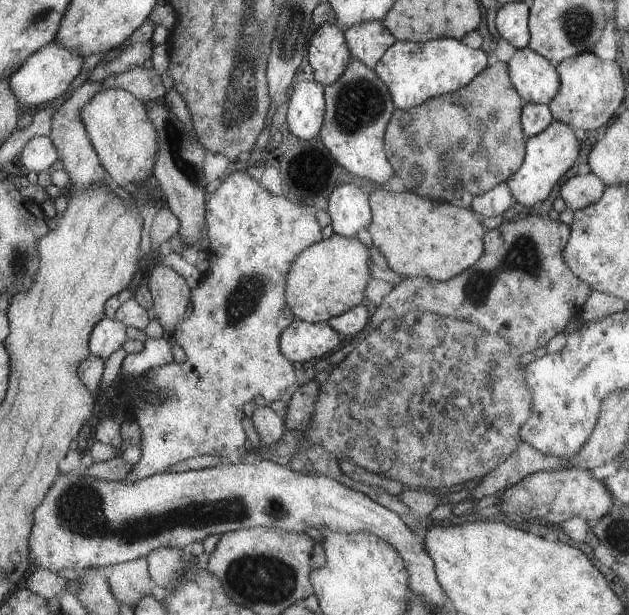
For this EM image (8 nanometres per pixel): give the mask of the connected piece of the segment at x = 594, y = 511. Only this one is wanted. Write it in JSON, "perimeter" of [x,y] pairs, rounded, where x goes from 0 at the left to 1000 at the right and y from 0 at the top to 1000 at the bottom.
{"perimeter":[[[908,759],[854,766],[833,774],[816,790],[795,798],[787,829],[793,826],[803,839],[816,839],[816,849],[841,849],[847,842],[863,842],[873,854],[889,857],[908,841],[921,841],[933,849],[949,846],[968,829],[975,816],[971,800],[959,784],[940,777],[938,766]]]}

